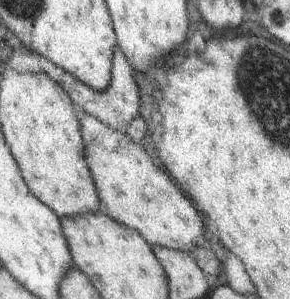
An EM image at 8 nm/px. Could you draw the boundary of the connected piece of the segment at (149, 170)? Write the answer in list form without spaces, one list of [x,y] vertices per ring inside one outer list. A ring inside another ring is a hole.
[[[82,114],[82,137],[104,214],[136,230],[152,246],[192,253],[204,224],[192,202],[178,190],[170,176],[123,132],[116,132],[90,114]]]

